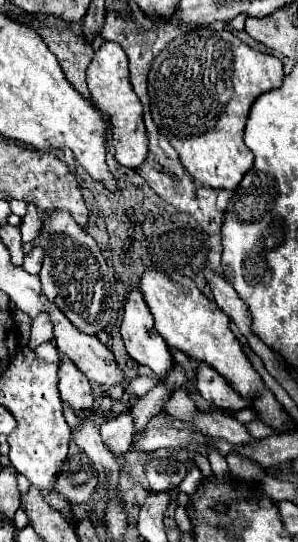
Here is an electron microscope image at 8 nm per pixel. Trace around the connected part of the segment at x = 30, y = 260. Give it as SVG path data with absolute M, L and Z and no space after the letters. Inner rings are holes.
M31 248L31 252L27 252L25 254L25 258L23 258L23 270L25 272L29 272L29 274L39 274L39 270L41 270L41 262L43 262L43 254L41 254L41 250L39 248Z

